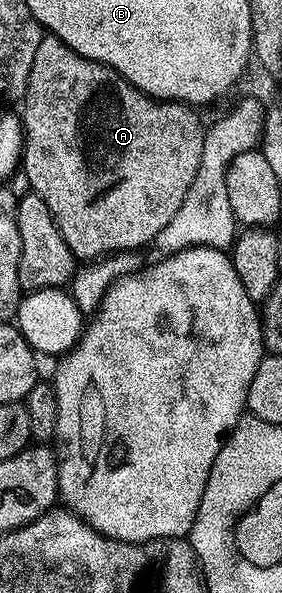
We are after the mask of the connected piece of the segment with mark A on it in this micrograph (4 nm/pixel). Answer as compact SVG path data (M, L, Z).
M45 33L38 44L38 53L34 55L34 65L30 68L30 80L26 84L26 92L22 99L22 121L24 123L24 152L22 155L22 172L28 177L31 193L42 196L42 200L46 200L46 208L50 208L50 216L54 216L54 224L58 228L58 232L62 236L62 240L66 242L73 257L77 260L104 260L107 254L123 255L125 252L136 252L139 246L155 243L158 232L162 232L162 228L166 228L166 224L170 224L170 220L174 220L174 212L178 212L178 208L182 208L182 200L186 200L186 192L190 192L190 184L194 184L194 176L198 176L198 164L202 164L202 144L204 143L205 123L200 123L200 118L193 107L181 102L162 102L152 98L148 94L143 94L138 88L134 88L134 84L130 84L118 72L114 72L110 66L103 66L101 62L94 60L86 60L82 56L78 56L76 52L71 50L66 44L62 44L62 40L58 40L54 35Z

